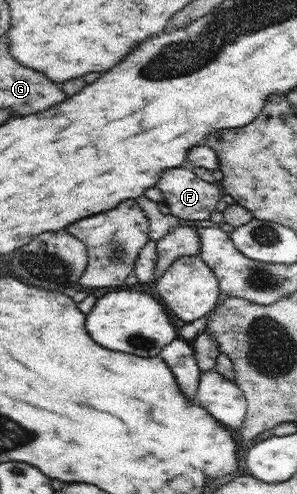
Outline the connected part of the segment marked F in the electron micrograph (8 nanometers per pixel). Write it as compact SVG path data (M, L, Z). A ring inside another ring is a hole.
M190 166L167 169L156 183L163 192L164 203L175 217L186 220L204 220L216 211L223 196L218 184L197 177Z

